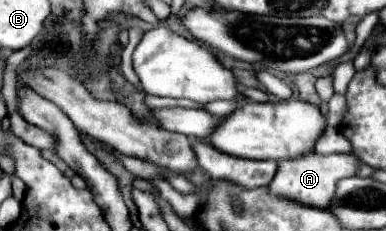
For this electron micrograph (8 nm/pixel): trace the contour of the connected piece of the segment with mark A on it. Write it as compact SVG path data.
M333 153L333 155L305 155L305 157L297 157L297 159L285 159L279 161L279 171L273 179L273 183L269 185L271 193L275 195L283 195L283 197L291 197L297 199L305 205L313 205L313 207L329 207L333 203L335 191L337 191L337 181L345 179L345 177L355 177L359 169L359 159L355 155L349 153Z

